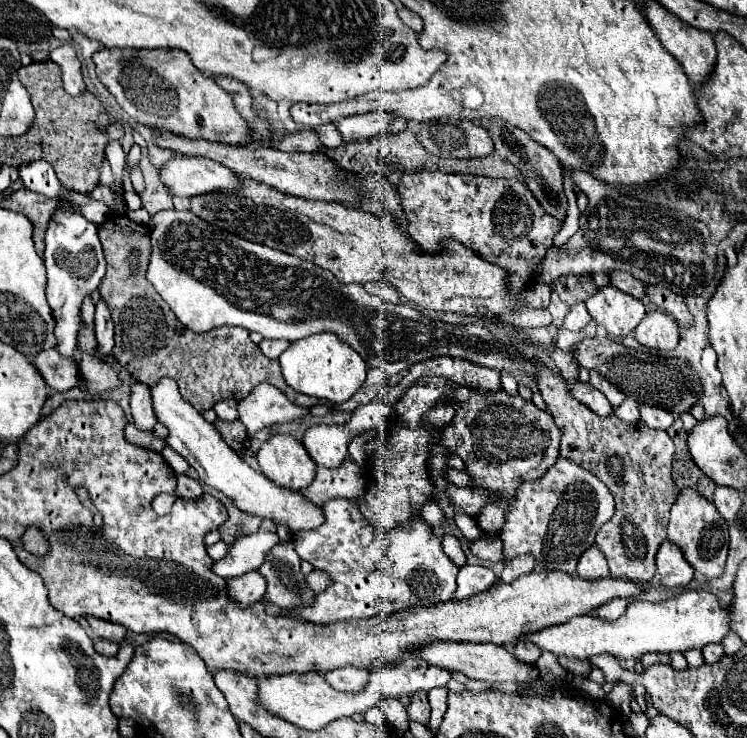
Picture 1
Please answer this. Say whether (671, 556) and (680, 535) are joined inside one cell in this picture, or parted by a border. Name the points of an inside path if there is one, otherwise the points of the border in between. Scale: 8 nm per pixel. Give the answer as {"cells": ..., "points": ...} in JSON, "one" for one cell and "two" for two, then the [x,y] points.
{"cells":"two","points":[[667,540],[668,542],[674,543],[683,552],[684,558],[689,562],[689,565],[693,567],[695,575]]}

